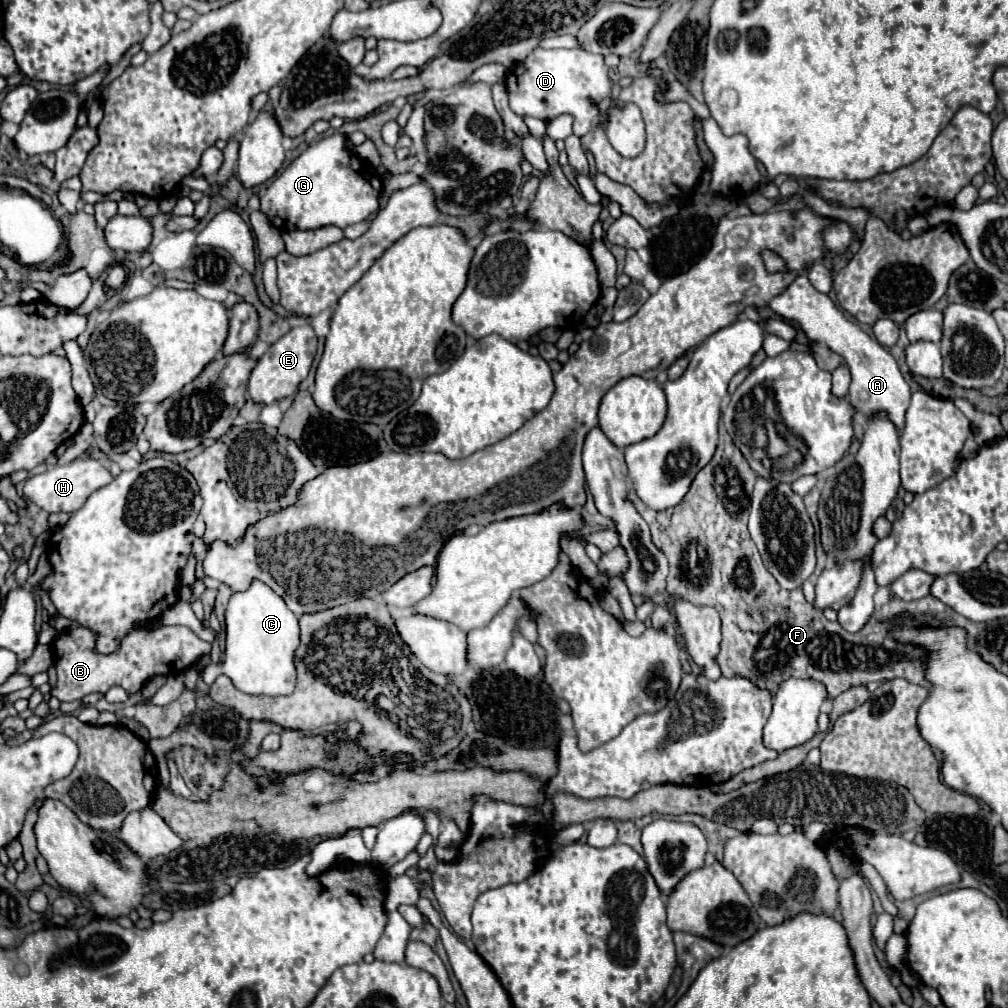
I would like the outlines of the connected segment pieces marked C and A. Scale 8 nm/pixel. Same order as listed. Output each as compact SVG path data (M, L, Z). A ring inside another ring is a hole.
M255 580L249 590L235 592L225 610L225 624L227 624L227 642L225 642L225 656L219 664L221 674L229 676L237 690L251 694L251 696L285 696L291 694L295 688L295 650L299 646L299 620L287 608L281 596L277 596L267 584Z
M799 276L781 296L775 296L769 302L771 310L789 322L797 322L797 326L805 332L811 342L823 342L831 352L839 354L851 370L851 386L849 386L849 402L855 410L865 414L869 420L877 412L885 412L887 418L895 424L897 432L905 428L905 412L911 400L911 388L905 382L895 358L889 354L885 346L881 346L875 338L865 334L859 324L845 318L845 314L833 304L827 294L821 294L813 288L807 276Z

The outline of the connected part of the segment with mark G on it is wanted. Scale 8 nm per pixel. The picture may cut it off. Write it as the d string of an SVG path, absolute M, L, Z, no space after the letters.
M335 132L327 138L321 138L313 142L305 152L301 152L287 168L281 170L281 174L275 176L275 180L269 184L261 198L261 212L269 218L269 222L279 230L313 230L325 224L335 224L339 228L345 228L347 224L357 224L367 220L371 214L379 210L379 194L383 190L381 176L365 164L361 158L357 158L351 150L345 146L345 136L341 132Z

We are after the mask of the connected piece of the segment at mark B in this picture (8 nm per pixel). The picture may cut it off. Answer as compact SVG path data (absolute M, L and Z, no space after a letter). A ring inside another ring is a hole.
M71 626L53 638L51 648L57 668L57 686L51 688L51 696L61 702L75 702L93 692L105 694L111 686L123 686L127 694L135 696L153 676L169 676L175 672L175 666L177 672L185 672L211 650L211 644L197 638L197 634L187 626L161 626L159 630L133 630L125 636L119 652L97 656L93 652L93 634L87 628Z

